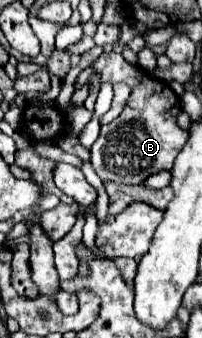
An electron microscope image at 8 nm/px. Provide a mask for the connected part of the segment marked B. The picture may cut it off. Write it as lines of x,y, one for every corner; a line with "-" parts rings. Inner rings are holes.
104,51
98,59
92,61
90,67
100,77
100,81
108,81
112,85
126,83
132,89
124,111
116,117
116,121
100,127
100,135
90,149
90,161
98,177
104,183
114,181
140,185
148,175
162,169
172,169
176,155
186,143
186,131
176,123
182,111
180,97
170,89
170,85
162,83
150,71
126,61
120,53

